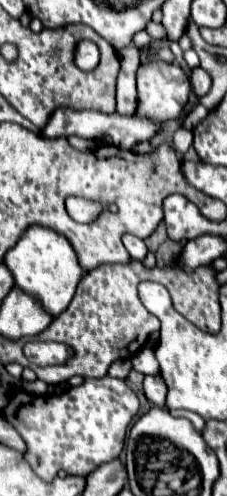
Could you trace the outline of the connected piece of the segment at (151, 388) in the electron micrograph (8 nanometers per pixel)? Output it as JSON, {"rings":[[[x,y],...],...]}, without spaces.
{"rings":[[[146,376],[144,378],[144,394],[156,406],[164,406],[164,400],[166,400],[166,384],[162,382],[160,376]]]}

